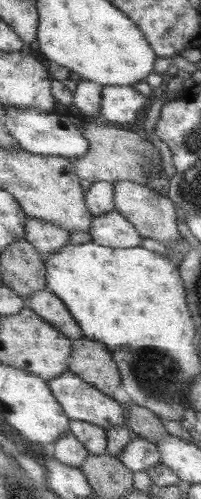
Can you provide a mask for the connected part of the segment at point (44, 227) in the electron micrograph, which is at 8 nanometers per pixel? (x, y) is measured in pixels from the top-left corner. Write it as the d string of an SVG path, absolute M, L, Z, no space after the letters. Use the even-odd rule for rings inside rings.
M28 217L26 240L48 257L69 244L69 232L53 222Z

